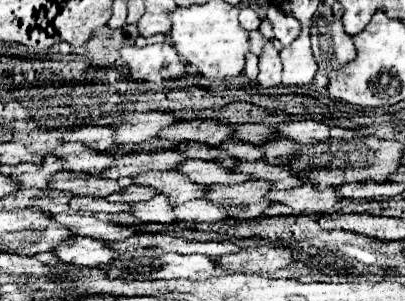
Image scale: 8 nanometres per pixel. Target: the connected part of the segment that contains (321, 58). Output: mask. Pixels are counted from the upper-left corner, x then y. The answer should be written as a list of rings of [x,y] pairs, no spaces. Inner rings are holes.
[[[316,16],[310,26],[312,50],[320,68],[320,74],[326,74],[328,68],[338,68],[350,62],[356,56],[352,38],[344,32],[342,22],[334,16]]]

